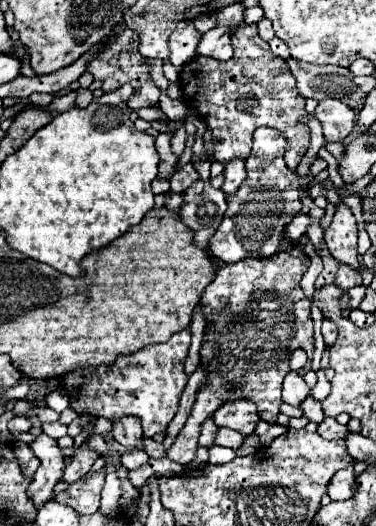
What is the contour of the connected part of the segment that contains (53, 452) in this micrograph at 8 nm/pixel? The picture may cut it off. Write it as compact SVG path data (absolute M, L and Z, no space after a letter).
M41 432L29 448L35 452L35 456L41 460L39 472L33 476L33 482L29 484L29 496L37 508L41 508L45 502L53 498L53 486L61 480L65 464L63 464L63 448L59 448L57 440Z

